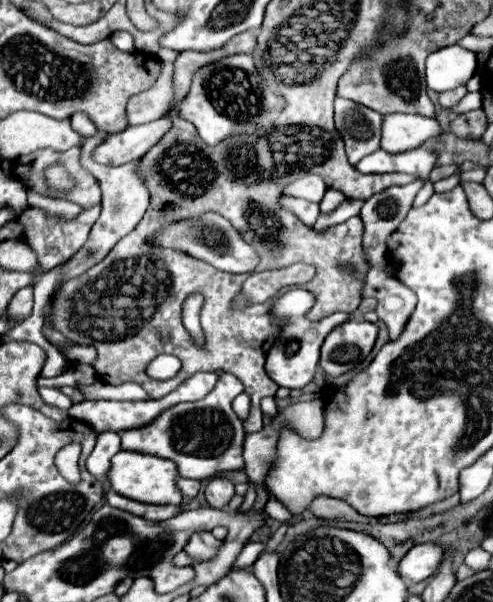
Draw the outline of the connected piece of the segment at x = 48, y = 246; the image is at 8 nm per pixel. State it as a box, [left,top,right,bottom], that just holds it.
[18,207,98,269]

